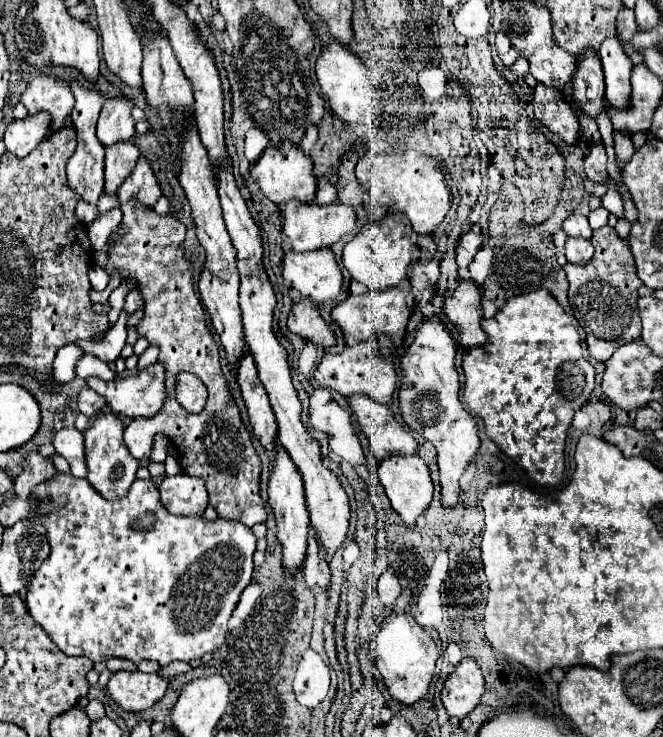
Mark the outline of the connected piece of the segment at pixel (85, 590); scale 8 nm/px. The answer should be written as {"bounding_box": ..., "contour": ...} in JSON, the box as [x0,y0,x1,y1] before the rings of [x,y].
{"bounding_box":[26,473,256,665],"contour":[[[56,473],[52,479],[36,485],[30,491],[32,501],[32,509],[30,509],[30,519],[32,523],[38,523],[42,527],[46,527],[46,539],[50,543],[50,555],[48,559],[42,563],[42,567],[36,571],[30,587],[28,587],[28,595],[26,595],[26,605],[28,605],[28,613],[30,617],[48,633],[48,637],[60,647],[60,651],[64,655],[72,655],[72,657],[88,657],[94,663],[96,661],[108,661],[108,659],[128,659],[132,663],[140,663],[140,661],[156,661],[158,665],[168,665],[172,661],[192,661],[192,659],[200,659],[206,653],[214,653],[226,639],[228,635],[228,619],[238,603],[240,593],[248,587],[250,579],[252,579],[252,555],[256,551],[256,537],[252,533],[252,529],[248,529],[246,525],[238,523],[238,521],[226,521],[226,519],[216,519],[216,521],[208,521],[204,517],[180,517],[180,515],[170,515],[162,503],[160,503],[160,494],[158,487],[150,481],[150,479],[136,479],[134,485],[130,487],[128,495],[118,499],[118,501],[106,501],[102,495],[98,495],[92,485],[86,479],[76,479],[70,473]]]}

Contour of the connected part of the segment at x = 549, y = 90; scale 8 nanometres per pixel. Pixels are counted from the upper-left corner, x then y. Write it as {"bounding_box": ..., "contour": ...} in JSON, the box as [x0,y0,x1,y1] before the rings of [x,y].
{"bounding_box":[532,83,580,145],"contour":[[[536,83],[532,97],[536,119],[552,133],[560,135],[568,145],[576,145],[580,123],[560,91],[554,91],[554,87],[546,87],[544,83]]]}

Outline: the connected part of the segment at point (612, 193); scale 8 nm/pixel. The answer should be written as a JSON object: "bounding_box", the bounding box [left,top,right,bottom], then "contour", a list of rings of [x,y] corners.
{"bounding_box":[602,187,624,219],"contour":[[[608,187],[608,193],[602,197],[602,207],[608,209],[612,215],[616,215],[618,219],[624,215],[624,207],[622,207],[622,197],[618,195],[616,189]]]}

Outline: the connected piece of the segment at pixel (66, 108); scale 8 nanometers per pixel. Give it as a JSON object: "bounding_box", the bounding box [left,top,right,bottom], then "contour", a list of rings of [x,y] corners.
{"bounding_box":[20,73,74,133],"contour":[[[44,73],[32,79],[32,83],[26,87],[20,101],[30,115],[36,115],[40,111],[52,115],[50,133],[64,127],[74,107],[74,95],[68,83],[52,75],[44,75]]]}

